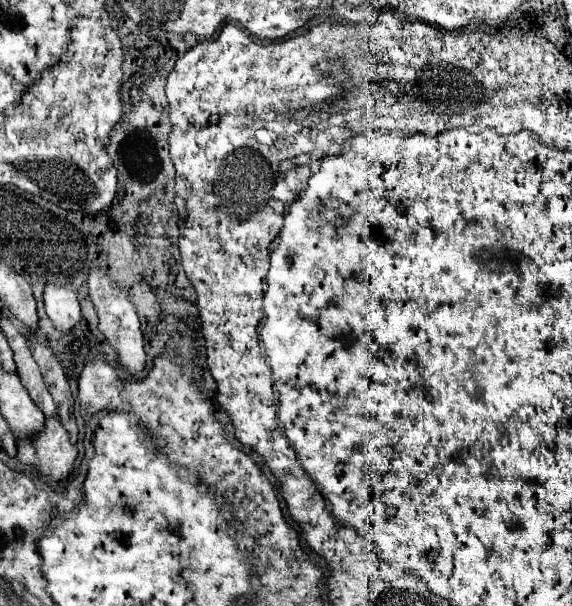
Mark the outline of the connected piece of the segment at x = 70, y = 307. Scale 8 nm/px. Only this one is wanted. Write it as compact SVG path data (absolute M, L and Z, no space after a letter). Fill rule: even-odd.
M45 282L43 302L45 302L45 312L51 318L53 326L63 334L69 334L69 330L81 318L77 294L63 282Z

